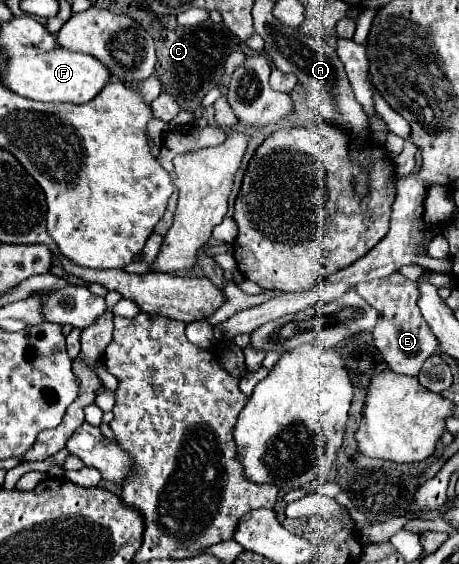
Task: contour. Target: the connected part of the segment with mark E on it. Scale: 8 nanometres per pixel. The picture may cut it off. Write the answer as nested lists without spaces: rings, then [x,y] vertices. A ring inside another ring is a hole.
[[[407,277],[375,279],[369,283],[361,283],[357,287],[357,293],[381,315],[381,321],[373,331],[373,339],[383,361],[387,361],[387,365],[399,375],[417,375],[425,359],[437,351],[437,339],[417,307],[419,291],[415,287],[415,281],[409,281]]]

